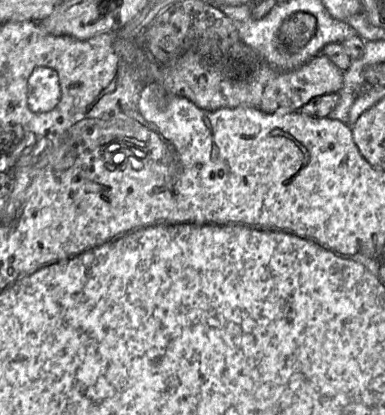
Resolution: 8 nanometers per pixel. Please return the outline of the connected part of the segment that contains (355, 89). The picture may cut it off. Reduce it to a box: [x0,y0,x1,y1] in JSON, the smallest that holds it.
[327,59,367,122]

